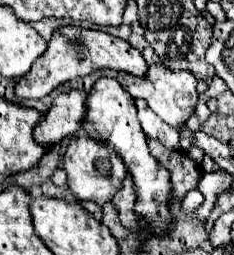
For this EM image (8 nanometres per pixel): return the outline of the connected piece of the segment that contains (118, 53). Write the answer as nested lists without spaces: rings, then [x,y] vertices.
[[[64,25],[54,31],[52,39],[48,41],[48,49],[44,51],[44,55],[40,55],[40,59],[36,59],[36,63],[32,65],[28,75],[18,79],[16,95],[22,99],[40,99],[40,97],[48,95],[52,89],[56,89],[58,85],[62,85],[70,79],[76,79],[76,77],[84,77],[98,69],[116,69],[116,71],[128,71],[132,75],[144,75],[148,65],[146,65],[144,57],[140,55],[140,51],[134,49],[124,39],[118,39],[104,31],[92,31],[92,29],[80,29],[76,25]]]

